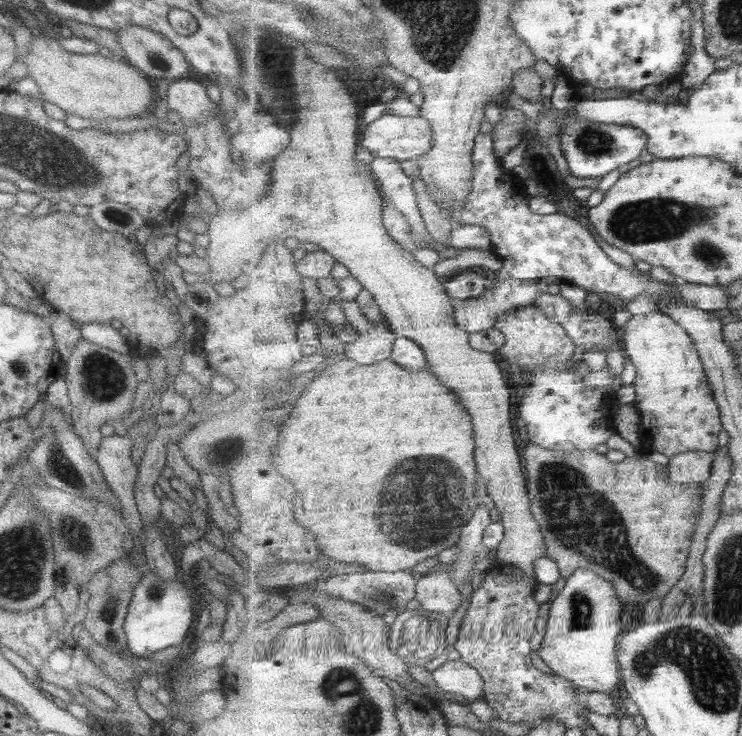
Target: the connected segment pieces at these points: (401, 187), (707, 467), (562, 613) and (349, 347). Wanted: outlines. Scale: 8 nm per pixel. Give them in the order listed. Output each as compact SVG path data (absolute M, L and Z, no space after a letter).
M374 157L371 165L378 178L385 203L395 207L407 217L413 227L414 237L426 242L421 248L432 249L432 244L436 240L422 218L418 196L414 190L414 179L404 172L402 161L394 158Z
M696 450L670 459L671 480L677 483L704 483L713 476L715 453Z
M578 568L553 601L539 656L556 675L569 679L586 693L616 693L618 683L623 679L619 664L623 606L612 580L592 569Z
M344 301L340 306L360 335L359 340L346 344L347 357L363 365L373 365L390 359L397 337L385 319L378 324L372 322L366 315L361 314L360 308L353 301Z

